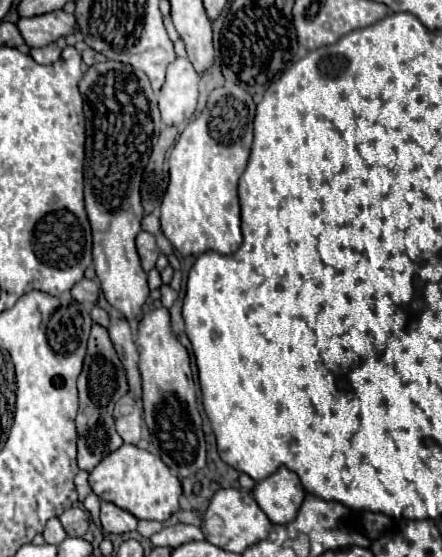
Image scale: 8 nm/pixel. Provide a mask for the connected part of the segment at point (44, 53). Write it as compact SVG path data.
M59 39L59 41L51 43L51 45L45 45L45 47L39 47L39 49L31 49L31 57L41 65L51 65L61 57L63 47L65 47L65 41Z

